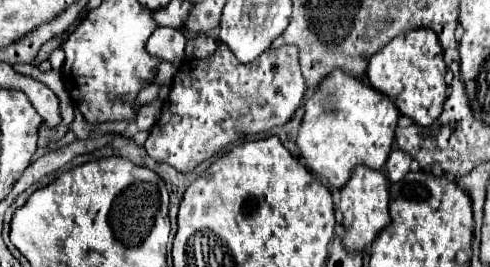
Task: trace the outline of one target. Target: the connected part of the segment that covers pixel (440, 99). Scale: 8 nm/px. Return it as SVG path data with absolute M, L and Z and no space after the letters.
M413 29L389 41L381 51L377 51L367 67L367 79L371 87L383 91L391 99L401 97L401 113L412 119L417 125L431 125L443 111L447 97L445 85L445 61L443 47L435 31L431 29Z

